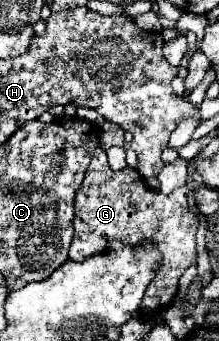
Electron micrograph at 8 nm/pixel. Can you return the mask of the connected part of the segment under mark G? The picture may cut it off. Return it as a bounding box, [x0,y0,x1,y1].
[69,147,197,319]

